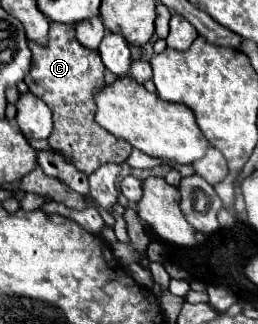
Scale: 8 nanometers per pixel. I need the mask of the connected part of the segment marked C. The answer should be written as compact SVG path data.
M50 22L48 44L38 46L30 42L30 50L32 68L24 82L28 84L28 90L44 100L52 110L54 130L48 138L50 148L58 150L66 160L70 160L72 166L76 166L86 176L90 176L104 164L122 164L130 156L132 146L106 132L94 120L94 90L104 84L104 64L98 52L90 52L76 40L74 26L58 22Z

